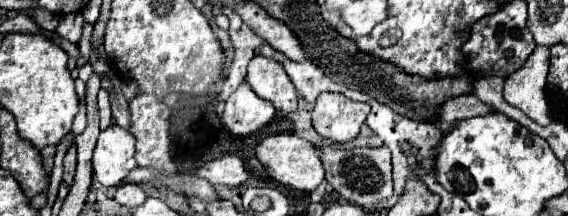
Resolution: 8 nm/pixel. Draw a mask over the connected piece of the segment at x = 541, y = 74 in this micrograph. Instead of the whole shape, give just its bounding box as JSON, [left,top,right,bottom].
[504,46,552,126]

